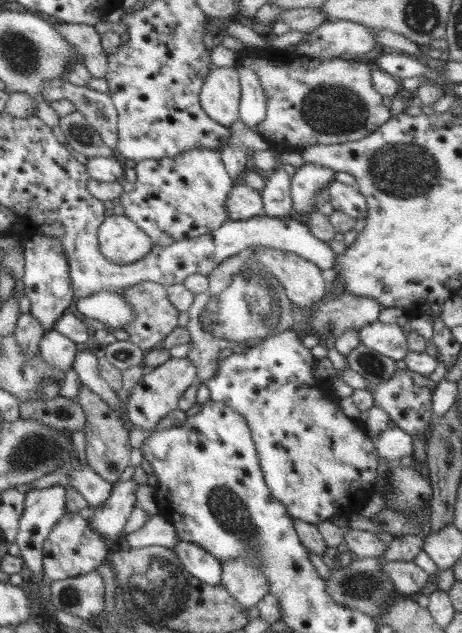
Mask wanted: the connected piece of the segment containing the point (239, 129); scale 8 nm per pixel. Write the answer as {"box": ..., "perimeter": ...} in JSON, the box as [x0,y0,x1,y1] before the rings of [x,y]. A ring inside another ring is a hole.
{"box":[219,118,270,182],"perimeter":[[[240,118],[228,129],[232,132],[232,137],[219,152],[226,171],[235,182],[236,178],[240,177],[240,173],[249,169],[250,161],[247,150],[269,150],[270,144],[256,131],[248,129],[248,126]]]}

